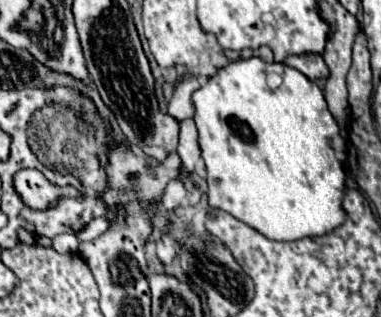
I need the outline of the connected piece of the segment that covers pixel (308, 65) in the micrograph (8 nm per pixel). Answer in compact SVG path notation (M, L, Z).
M313 53L311 55L291 55L291 57L285 59L285 65L293 67L293 69L299 69L311 81L329 75L329 69L327 69L323 57L321 55L313 55Z

